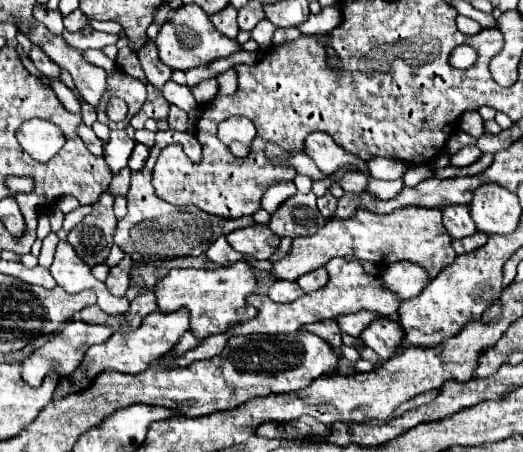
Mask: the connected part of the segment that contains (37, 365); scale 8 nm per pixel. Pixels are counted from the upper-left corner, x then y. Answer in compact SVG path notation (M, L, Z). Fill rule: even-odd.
M68 321L66 327L60 333L52 335L44 347L36 349L28 359L22 361L22 365L24 365L22 367L22 377L32 387L38 387L42 383L44 375L50 373L50 371L54 371L54 369L60 369L56 373L62 375L62 377L66 377L66 375L70 375L80 365L80 361L82 361L82 357L84 357L84 353L86 353L86 349L90 345L106 341L112 333L114 333L114 329L106 327L106 325L92 325L92 323L82 323L82 321Z

